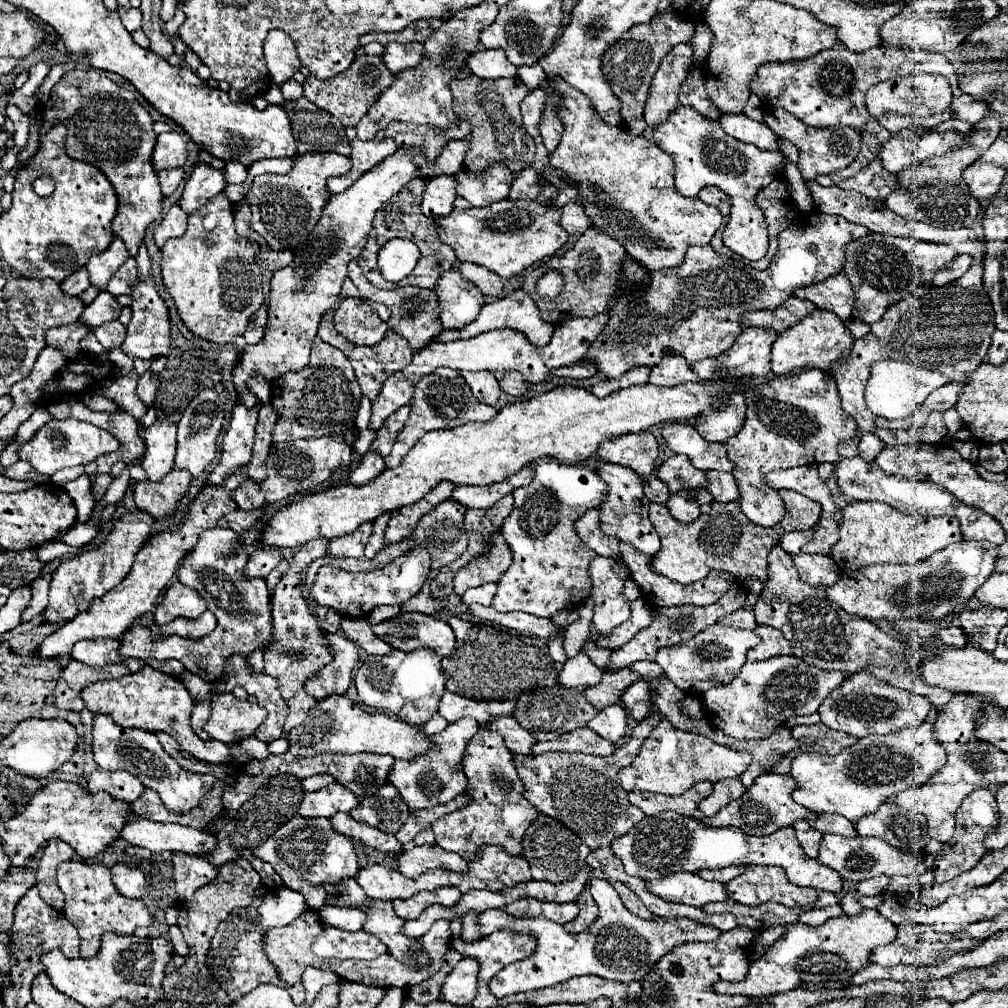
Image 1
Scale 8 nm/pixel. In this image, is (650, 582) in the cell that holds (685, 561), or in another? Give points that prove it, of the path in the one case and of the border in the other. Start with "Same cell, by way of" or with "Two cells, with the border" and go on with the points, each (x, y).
Two cells, with the border (650, 556), (649, 568), (652, 571), (681, 584), (695, 583), (700, 579), (705, 579), (706, 575), (710, 574), (710, 571), (724, 571)

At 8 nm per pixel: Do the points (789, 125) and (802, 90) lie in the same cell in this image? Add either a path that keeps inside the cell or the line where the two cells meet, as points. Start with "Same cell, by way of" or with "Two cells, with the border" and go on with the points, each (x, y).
Two cells, with the border (766, 107), (782, 108), (794, 115), (794, 117), (798, 117), (806, 125), (816, 129), (842, 126), (861, 131)

